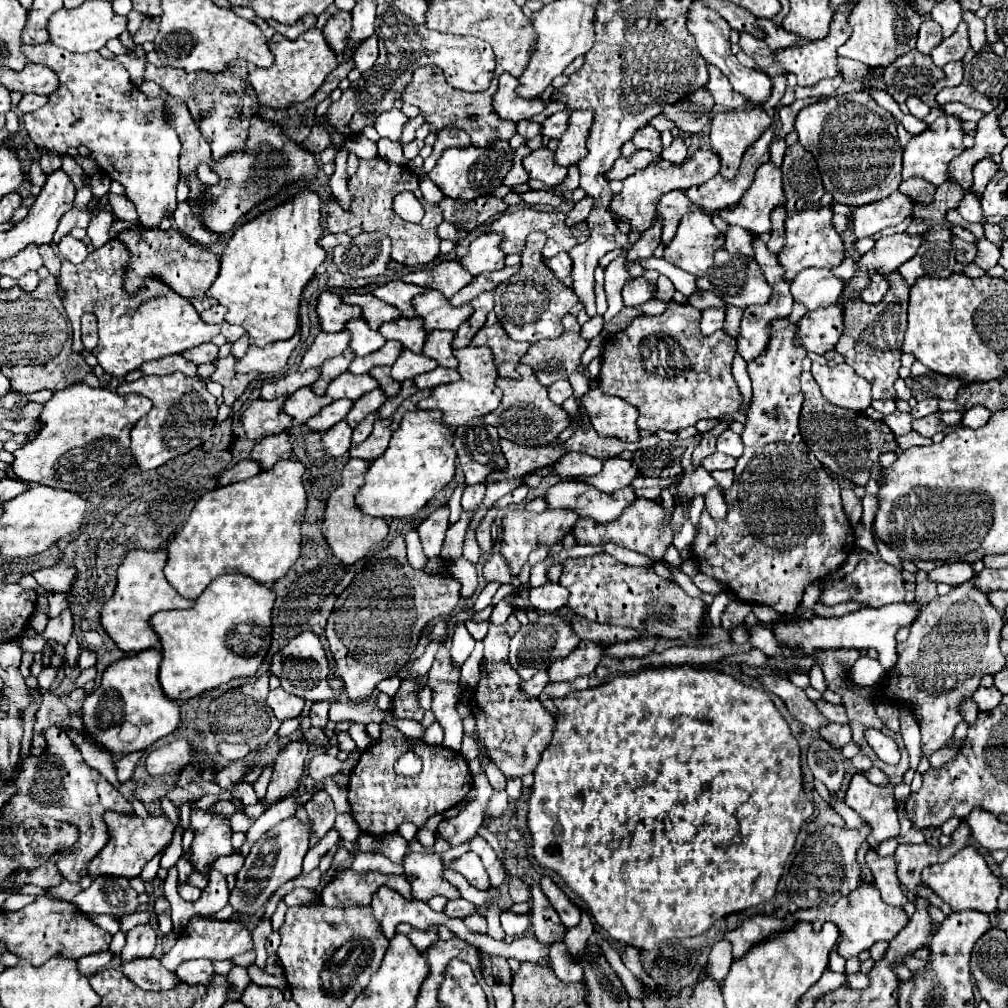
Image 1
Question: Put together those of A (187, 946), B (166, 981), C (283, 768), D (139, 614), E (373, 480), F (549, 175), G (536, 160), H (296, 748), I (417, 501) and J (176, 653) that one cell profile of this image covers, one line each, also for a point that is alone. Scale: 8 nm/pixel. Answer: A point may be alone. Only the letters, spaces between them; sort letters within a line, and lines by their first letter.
A
B
C H
D
E I
F G
J

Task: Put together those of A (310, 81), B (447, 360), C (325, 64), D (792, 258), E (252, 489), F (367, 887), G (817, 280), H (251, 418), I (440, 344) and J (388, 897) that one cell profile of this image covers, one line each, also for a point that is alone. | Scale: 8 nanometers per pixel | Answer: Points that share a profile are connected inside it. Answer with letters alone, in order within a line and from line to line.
A C
B I
D
E
F
G
H
J

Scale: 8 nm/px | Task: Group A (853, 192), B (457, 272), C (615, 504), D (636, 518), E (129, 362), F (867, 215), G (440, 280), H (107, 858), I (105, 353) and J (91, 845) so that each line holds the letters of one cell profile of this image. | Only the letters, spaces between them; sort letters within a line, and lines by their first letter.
A
B G
C
D
E I
F
H
J

